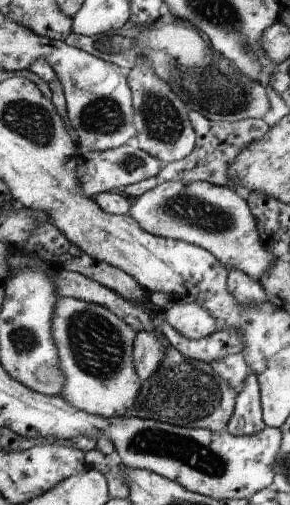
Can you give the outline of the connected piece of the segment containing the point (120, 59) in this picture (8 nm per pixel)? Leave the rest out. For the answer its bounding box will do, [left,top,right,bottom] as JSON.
[65,18,271,122]

